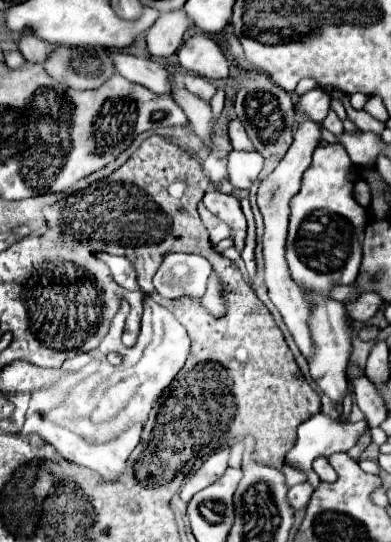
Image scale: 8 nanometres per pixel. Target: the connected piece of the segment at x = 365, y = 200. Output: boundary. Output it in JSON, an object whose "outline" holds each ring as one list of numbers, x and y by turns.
{"outline":[[358,180,358,182,356,182,356,186,354,186,354,200,356,200,360,206,368,208,368,204,370,204,370,188,368,188,366,180]]}

